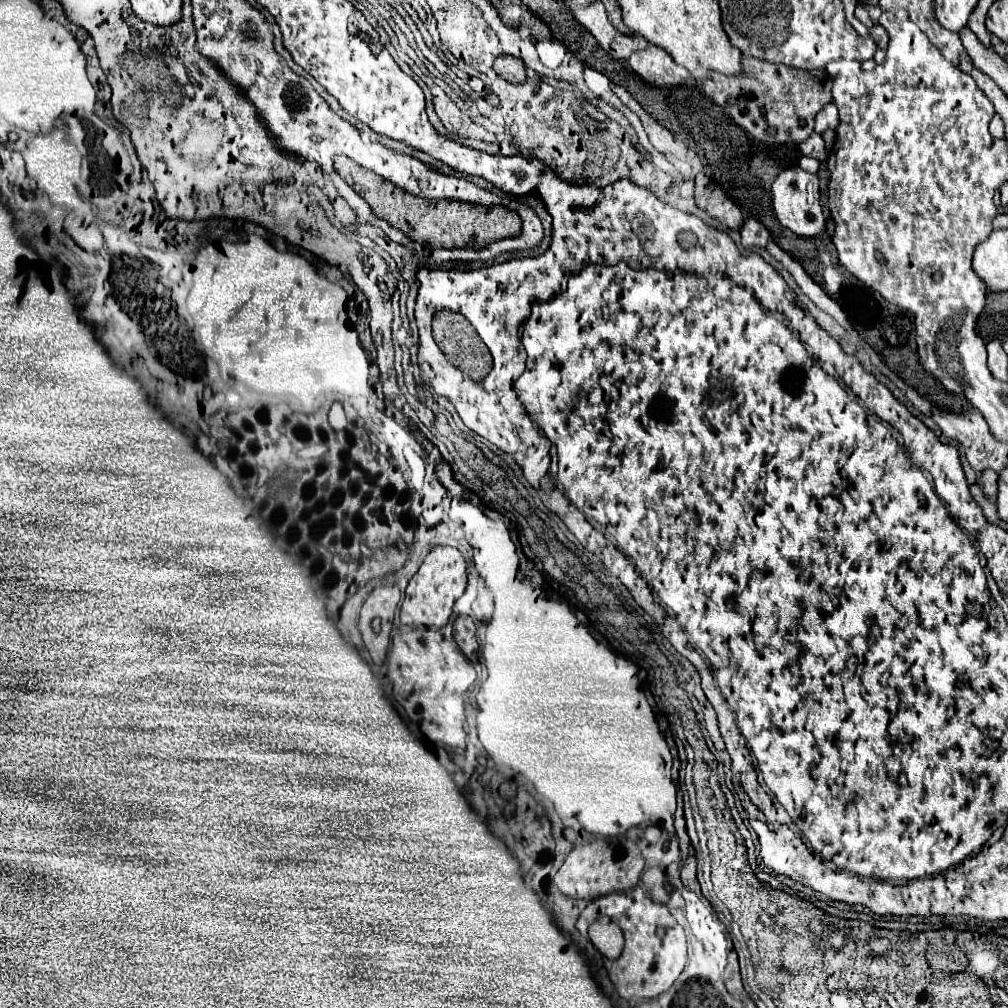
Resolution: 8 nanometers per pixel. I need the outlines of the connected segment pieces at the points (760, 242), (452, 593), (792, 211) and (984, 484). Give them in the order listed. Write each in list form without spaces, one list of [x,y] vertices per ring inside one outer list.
[[[749,217],[745,219],[745,225],[741,227],[741,239],[743,239],[745,249],[765,249],[771,235],[759,221]]]
[[[431,549],[413,575],[405,591],[405,601],[401,605],[401,623],[403,625],[423,625],[423,627],[441,627],[449,621],[453,603],[465,593],[467,573],[465,559],[457,549]]]
[[[789,167],[777,175],[773,181],[773,209],[777,213],[777,219],[783,227],[791,229],[795,235],[819,235],[825,227],[825,217],[820,203],[820,189],[817,177],[803,171],[801,167]]]
[[[983,471],[979,475],[979,487],[983,489],[983,493],[989,497],[989,499],[997,499],[997,473],[995,471]]]

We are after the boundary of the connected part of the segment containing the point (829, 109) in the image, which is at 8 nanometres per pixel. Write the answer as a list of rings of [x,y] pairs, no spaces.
[[[833,103],[825,105],[817,117],[815,117],[815,131],[817,133],[823,133],[825,129],[837,129],[837,123],[839,123],[839,115],[837,115],[837,107]]]

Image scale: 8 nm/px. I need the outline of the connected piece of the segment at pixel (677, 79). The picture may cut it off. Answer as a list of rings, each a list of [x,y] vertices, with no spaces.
[[[649,45],[645,51],[633,53],[629,59],[629,65],[645,81],[659,87],[677,87],[691,77],[685,67],[677,65],[673,57],[657,45]]]

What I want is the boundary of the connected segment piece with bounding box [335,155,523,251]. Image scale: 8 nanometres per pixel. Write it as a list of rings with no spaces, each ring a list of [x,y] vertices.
[[[337,155],[335,157],[335,171],[349,183],[373,209],[373,213],[403,231],[411,241],[419,241],[427,249],[481,249],[489,243],[511,239],[521,235],[521,217],[517,211],[511,211],[503,205],[471,205],[461,201],[429,201],[419,199],[403,189],[397,189],[393,183],[385,181],[383,177],[363,169],[361,165],[353,163],[349,157]]]

